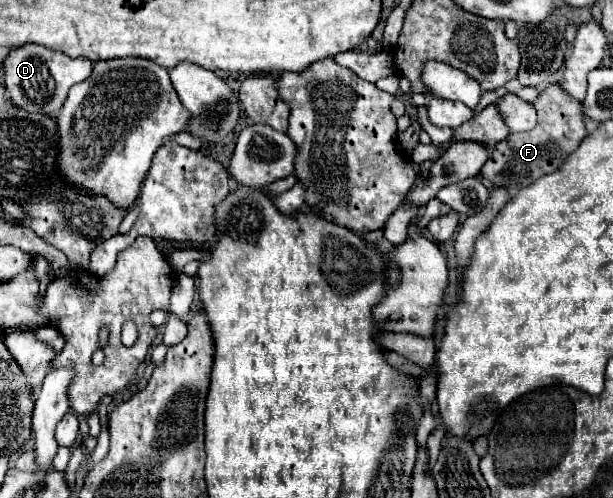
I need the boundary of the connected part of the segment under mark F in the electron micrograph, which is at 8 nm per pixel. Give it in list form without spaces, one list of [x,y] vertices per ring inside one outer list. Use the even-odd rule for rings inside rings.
[[[548,86],[544,88],[542,96],[534,102],[534,108],[538,112],[538,126],[530,132],[514,132],[506,140],[498,142],[498,146],[492,150],[492,154],[486,160],[482,176],[490,180],[494,186],[500,186],[510,192],[516,192],[532,182],[536,182],[546,172],[554,172],[562,160],[580,146],[580,142],[586,136],[586,128],[582,122],[582,104],[568,96],[560,86]]]

